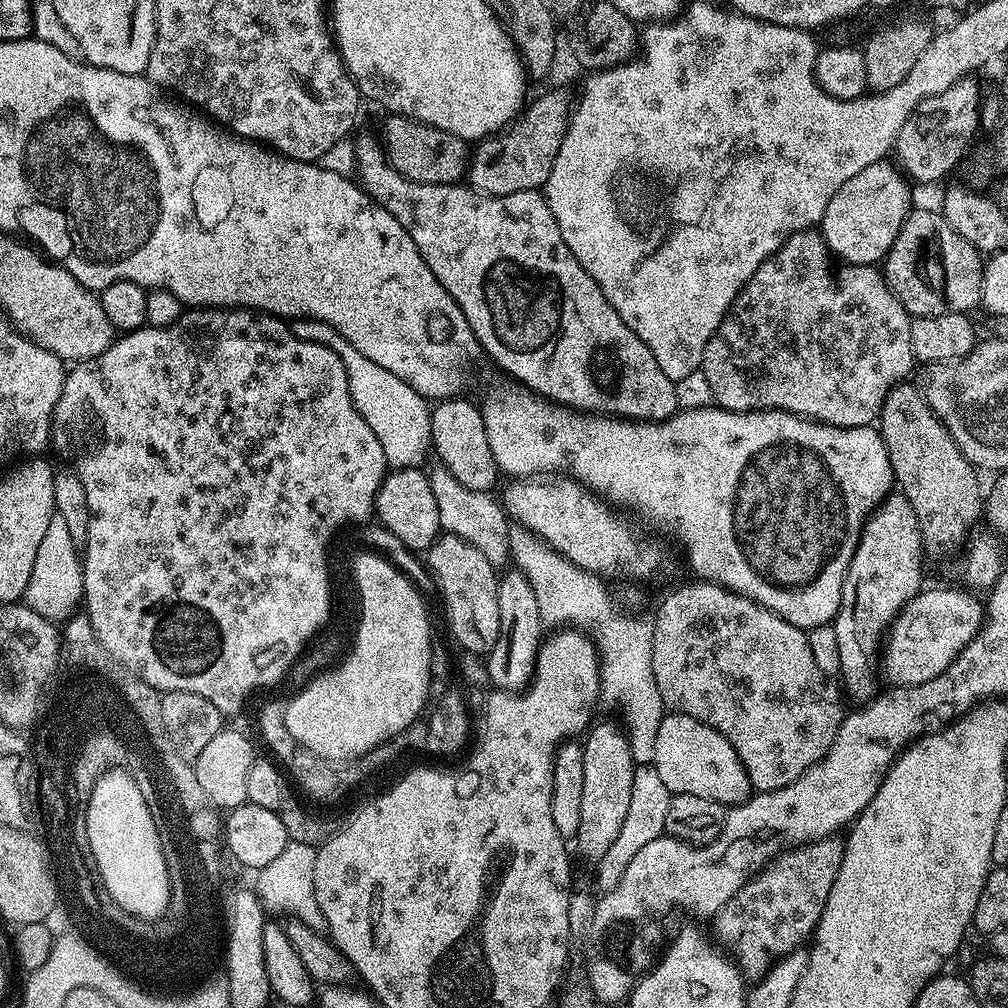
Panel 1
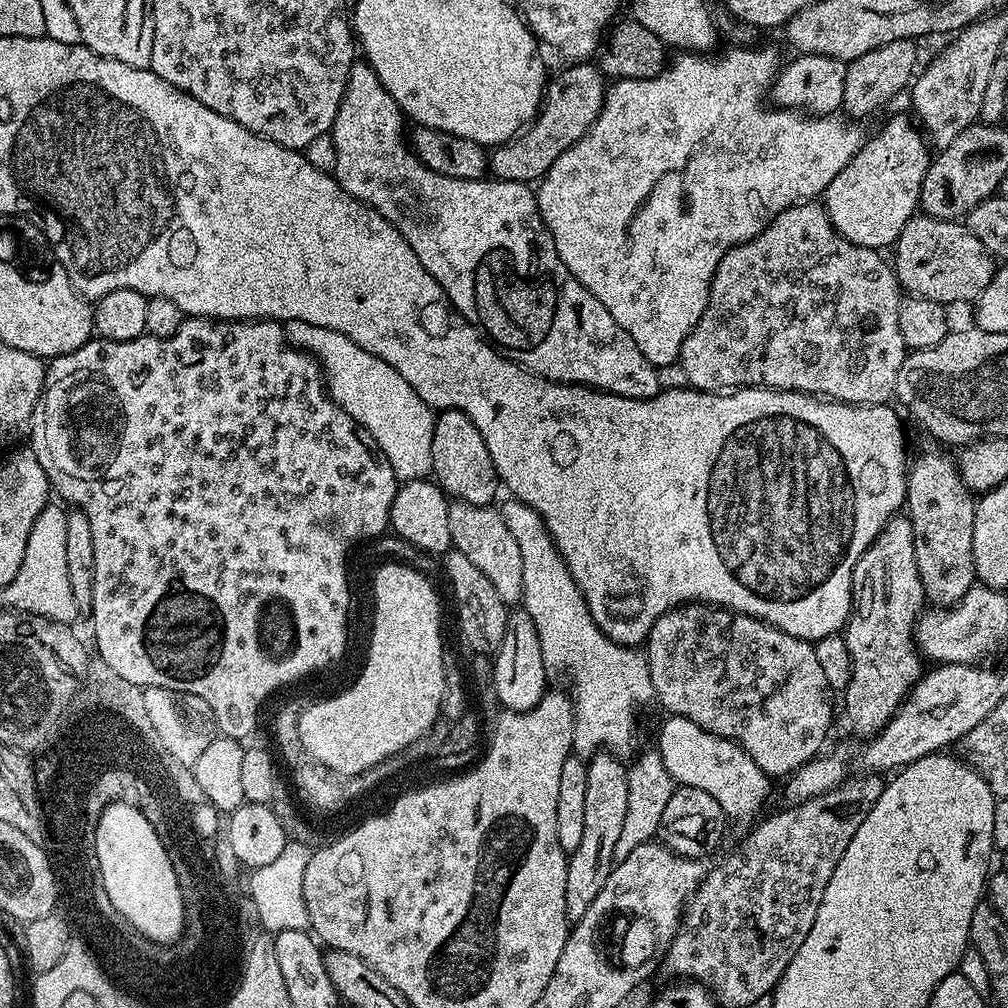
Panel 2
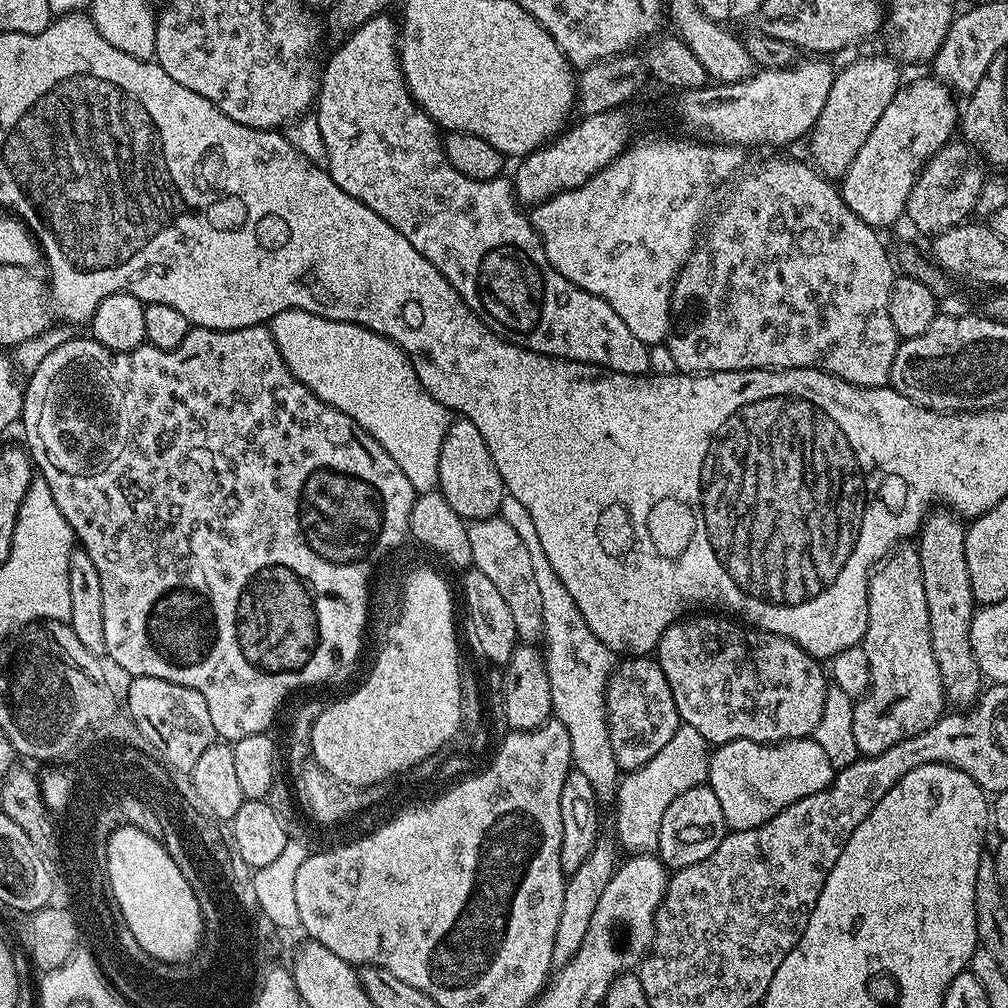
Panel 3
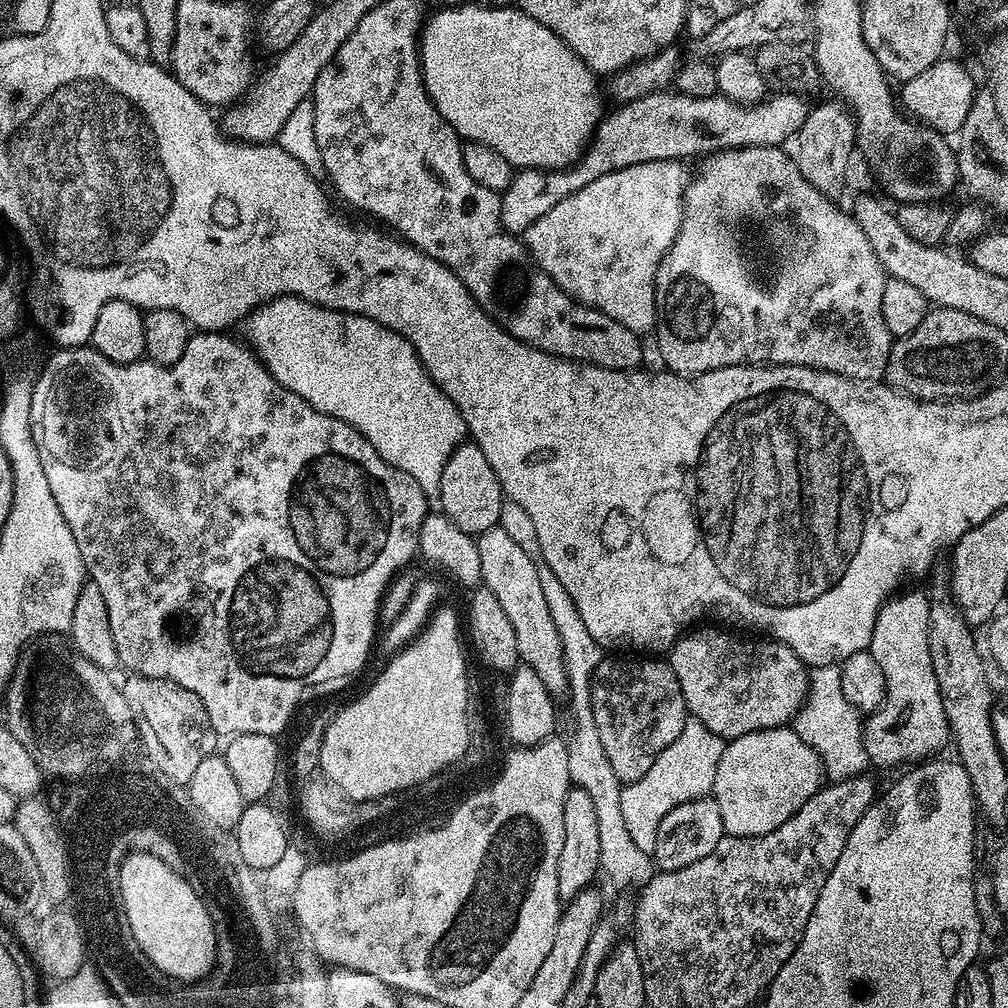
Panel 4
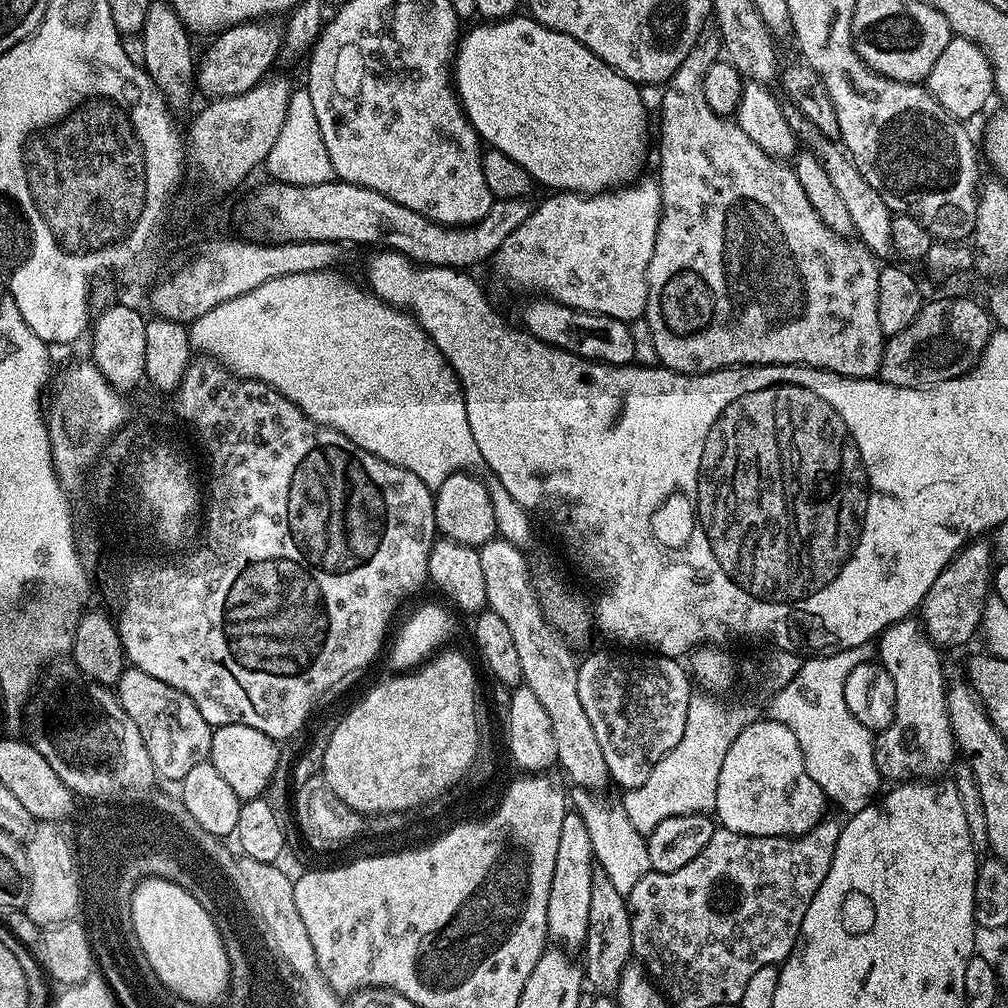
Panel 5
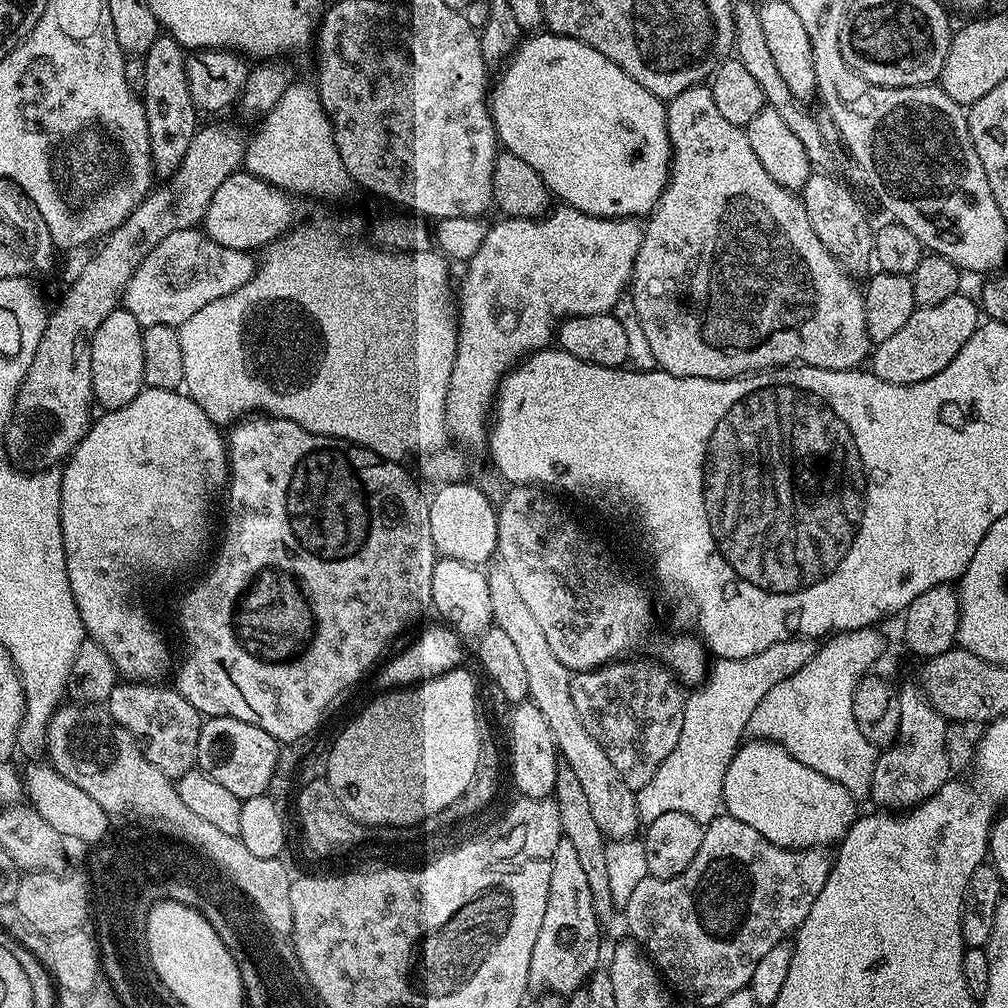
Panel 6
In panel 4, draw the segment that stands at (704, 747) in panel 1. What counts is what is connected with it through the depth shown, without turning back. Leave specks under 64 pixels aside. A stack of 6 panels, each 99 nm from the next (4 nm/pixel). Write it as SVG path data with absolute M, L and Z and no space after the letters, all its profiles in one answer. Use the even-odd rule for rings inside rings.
M785 726L742 734L727 741L718 762L718 774L714 774L711 795L718 802L718 810L722 810L722 822L727 835L761 836L770 834L770 830L778 830L778 826L782 826L782 822L786 822L786 818L797 812L821 787L822 765L818 754L801 742L796 731Z

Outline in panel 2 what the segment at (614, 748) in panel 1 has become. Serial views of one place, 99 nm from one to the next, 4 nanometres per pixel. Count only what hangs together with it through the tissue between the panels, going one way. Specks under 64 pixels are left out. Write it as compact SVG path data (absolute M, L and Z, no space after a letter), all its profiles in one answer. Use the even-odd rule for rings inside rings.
M597 752L587 761L586 778L586 815L582 829L582 842L578 850L568 856L566 870L566 914L569 921L575 922L590 910L594 898L606 886L617 861L614 846L622 838L622 825L626 822L626 794L628 793L628 768L620 761L619 755L610 752Z

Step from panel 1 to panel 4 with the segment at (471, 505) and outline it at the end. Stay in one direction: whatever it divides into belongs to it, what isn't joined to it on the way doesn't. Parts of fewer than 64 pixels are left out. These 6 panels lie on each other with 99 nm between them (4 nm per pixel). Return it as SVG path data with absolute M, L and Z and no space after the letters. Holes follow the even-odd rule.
M502 527L486 530L475 537L478 546L478 559L482 562L480 575L483 587L498 598L506 618L510 618L510 626L514 626L514 642L518 642L520 664L534 670L538 678L546 685L546 690L553 697L563 697L568 690L566 662L562 654L562 638L558 638L558 630L554 627L554 618L546 607L546 598L542 594L542 586L538 579L538 570L534 570L534 562L522 551L522 546L506 534Z

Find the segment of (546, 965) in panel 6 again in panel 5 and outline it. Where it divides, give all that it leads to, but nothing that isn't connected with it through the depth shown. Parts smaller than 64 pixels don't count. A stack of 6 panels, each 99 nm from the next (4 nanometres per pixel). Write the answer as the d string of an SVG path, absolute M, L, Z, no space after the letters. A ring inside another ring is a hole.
M569 810L562 818L562 831L558 837L558 855L554 862L554 882L550 882L550 902L546 906L548 935L553 945L564 950L583 949L590 926L590 882L594 857L590 846L590 833L580 813Z

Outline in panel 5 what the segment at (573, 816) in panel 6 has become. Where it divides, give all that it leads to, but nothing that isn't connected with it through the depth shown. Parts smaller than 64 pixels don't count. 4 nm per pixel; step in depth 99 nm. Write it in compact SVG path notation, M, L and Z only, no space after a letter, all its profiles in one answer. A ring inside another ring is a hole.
M599 866L592 869L590 882L590 926L588 937L582 949L582 967L589 985L592 984L597 993L615 993L618 982L622 978L622 970L633 959L632 939L630 938L630 914L625 896L618 894L617 888L610 883L610 874Z

